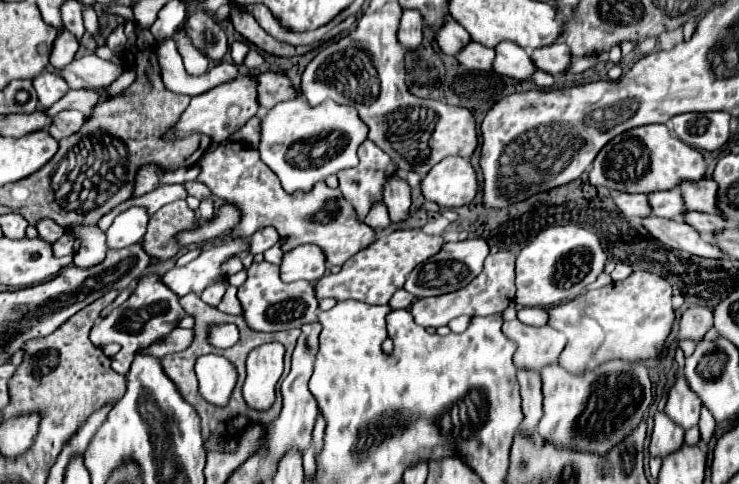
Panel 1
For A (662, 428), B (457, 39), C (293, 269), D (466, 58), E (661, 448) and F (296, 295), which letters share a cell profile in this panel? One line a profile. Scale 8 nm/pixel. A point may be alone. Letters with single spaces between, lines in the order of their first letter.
A E
B
C
D
F

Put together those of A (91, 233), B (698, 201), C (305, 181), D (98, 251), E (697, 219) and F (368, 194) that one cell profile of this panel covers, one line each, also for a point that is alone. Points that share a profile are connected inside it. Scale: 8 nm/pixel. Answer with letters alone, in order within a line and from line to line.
A D
B
C
E
F

